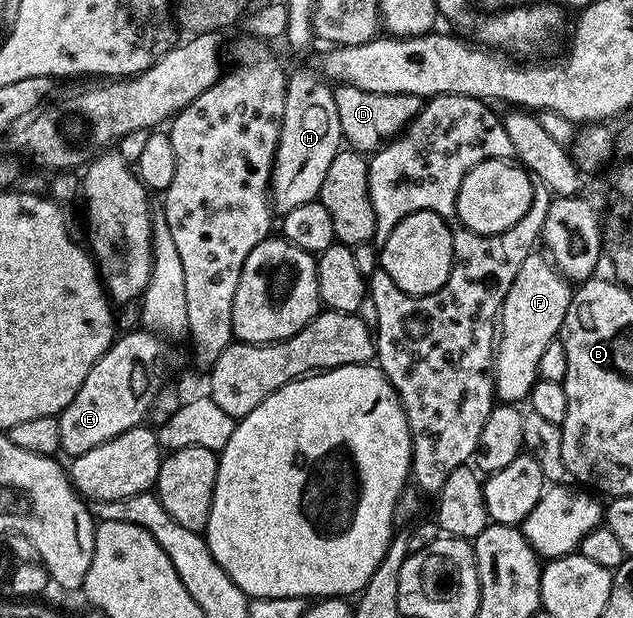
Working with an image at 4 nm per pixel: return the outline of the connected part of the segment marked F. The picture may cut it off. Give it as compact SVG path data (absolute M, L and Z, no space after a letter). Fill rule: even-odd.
M534 252L523 260L523 268L515 276L499 311L499 337L495 342L493 388L505 404L528 399L533 385L539 381L539 359L547 344L558 341L563 316L573 299L570 283L544 253Z

